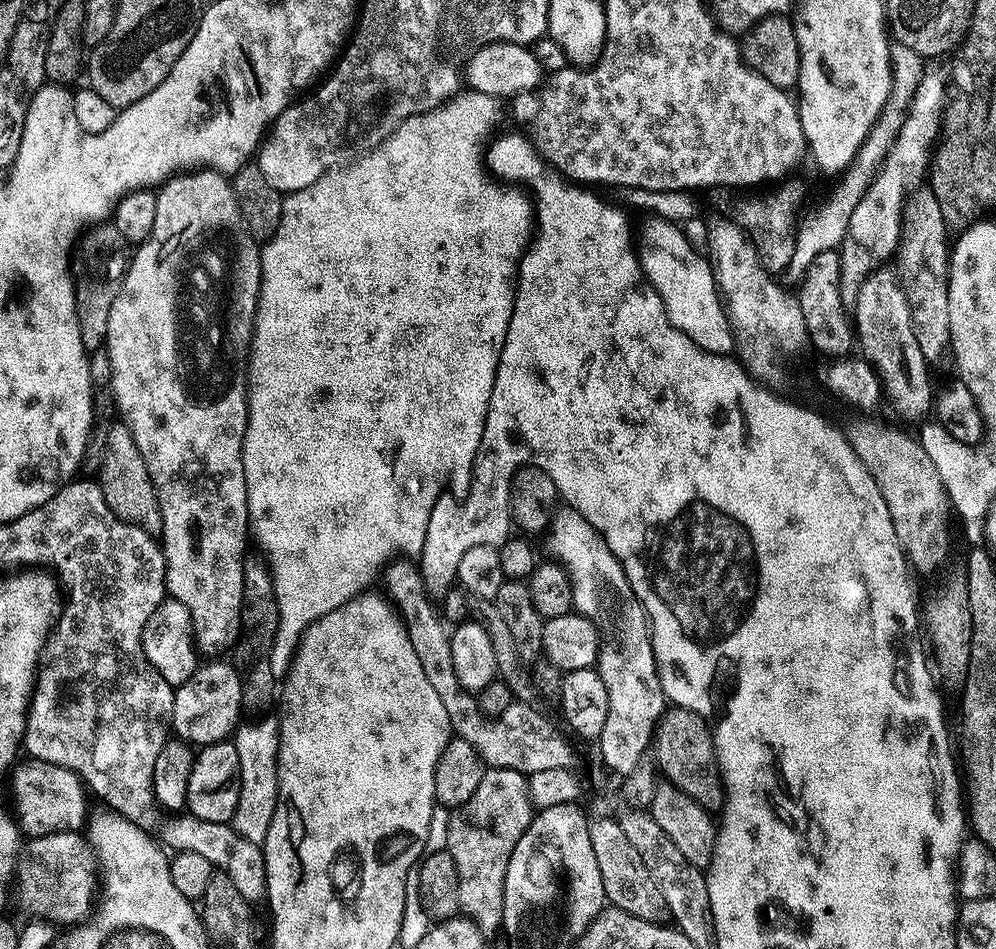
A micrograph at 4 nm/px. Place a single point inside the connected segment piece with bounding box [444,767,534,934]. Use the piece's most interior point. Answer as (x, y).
(482, 833)

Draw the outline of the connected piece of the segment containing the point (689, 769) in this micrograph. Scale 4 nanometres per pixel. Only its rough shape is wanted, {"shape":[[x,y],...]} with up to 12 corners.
{"shape":[[689,708],[660,717],[665,781],[709,814],[724,807],[712,728]]}

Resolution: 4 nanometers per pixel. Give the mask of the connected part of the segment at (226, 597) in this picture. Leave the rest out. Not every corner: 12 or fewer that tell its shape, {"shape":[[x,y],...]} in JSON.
{"shape":[[159,185],[110,391],[205,657],[240,635],[261,245]]}

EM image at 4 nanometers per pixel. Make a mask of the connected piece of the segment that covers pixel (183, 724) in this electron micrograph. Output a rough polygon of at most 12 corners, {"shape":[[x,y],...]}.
{"shape":[[229,661],[201,663],[172,699],[171,731],[194,746],[227,739],[243,713]]}

